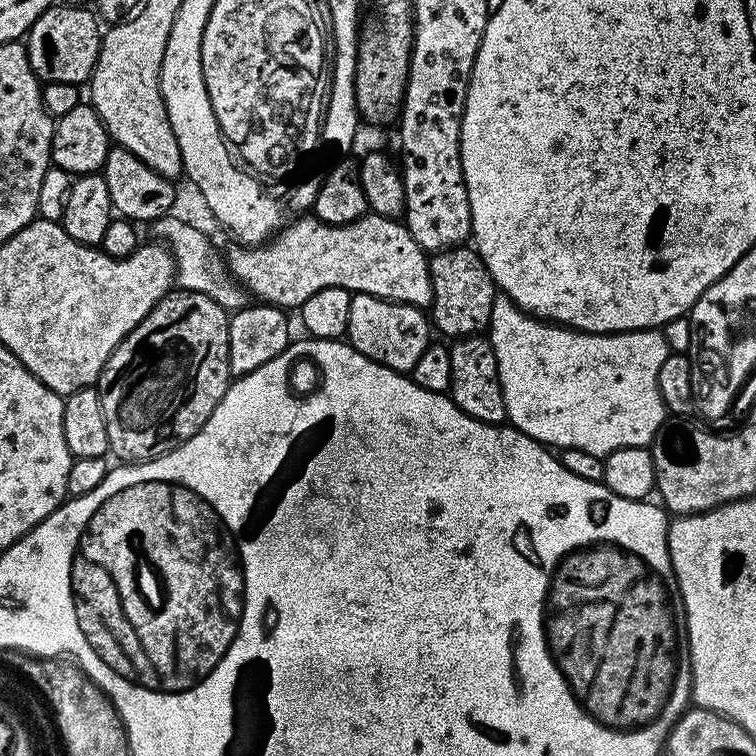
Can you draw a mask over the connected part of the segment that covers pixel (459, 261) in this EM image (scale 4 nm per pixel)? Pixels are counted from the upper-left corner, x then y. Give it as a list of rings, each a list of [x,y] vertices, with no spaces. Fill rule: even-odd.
[[[457,246],[437,252],[429,259],[428,269],[432,279],[430,320],[444,338],[459,338],[483,333],[490,322],[490,310],[498,289],[490,270],[482,262],[475,247]]]

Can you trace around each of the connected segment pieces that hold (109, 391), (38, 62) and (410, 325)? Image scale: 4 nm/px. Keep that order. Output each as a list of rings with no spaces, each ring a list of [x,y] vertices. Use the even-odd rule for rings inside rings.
[[[173,290],[158,301],[154,310],[150,310],[150,314],[146,314],[146,318],[142,318],[142,322],[138,322],[134,331],[114,350],[114,354],[110,354],[106,366],[100,371],[98,391],[102,398],[102,414],[106,414],[106,434],[110,434],[110,452],[113,457],[121,456],[119,459],[124,462],[153,460],[159,456],[165,456],[167,452],[174,450],[194,434],[198,434],[198,430],[204,425],[206,418],[210,418],[210,414],[214,414],[214,406],[218,406],[218,402],[222,402],[222,394],[226,394],[228,385],[233,379],[228,361],[230,354],[229,319],[229,309],[218,306],[218,302],[214,302],[214,298],[206,298],[206,294],[197,292]]]
[[[60,2],[46,9],[28,29],[26,33],[28,61],[34,74],[42,82],[70,82],[77,86],[84,86],[92,79],[92,71],[98,62],[101,39],[102,24],[91,7],[75,8],[67,2]]]
[[[357,292],[350,302],[346,340],[359,352],[366,354],[366,358],[395,372],[411,374],[418,358],[422,358],[422,350],[426,350],[430,343],[428,328],[430,332],[430,320],[425,309]]]

